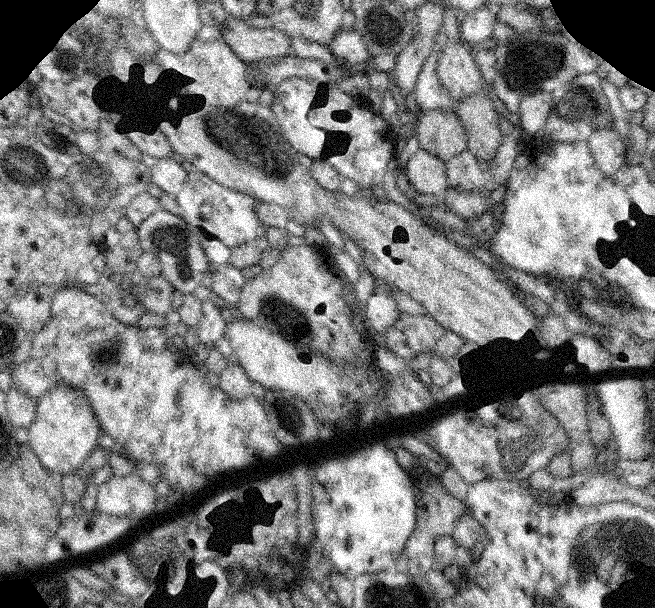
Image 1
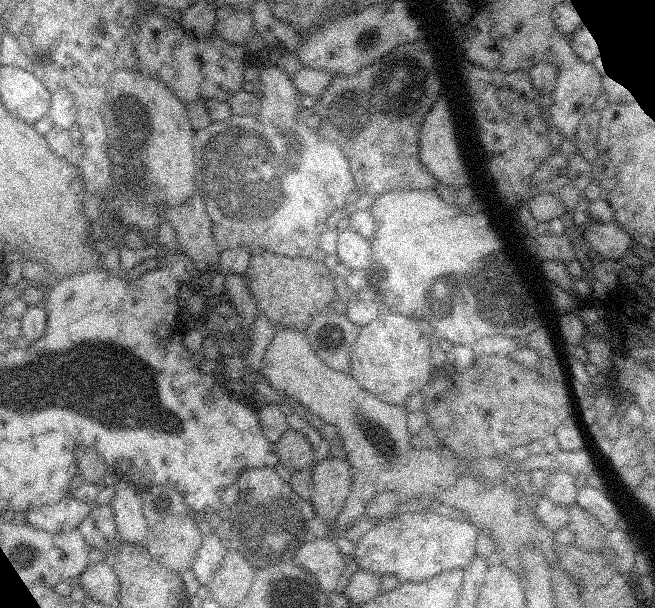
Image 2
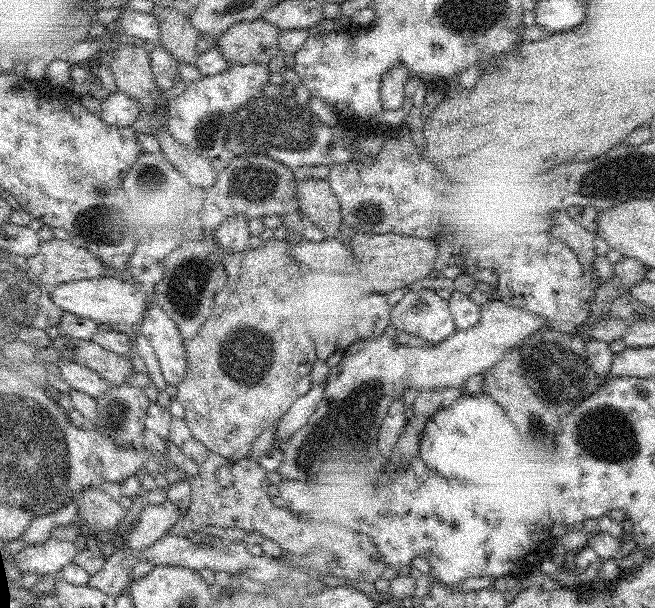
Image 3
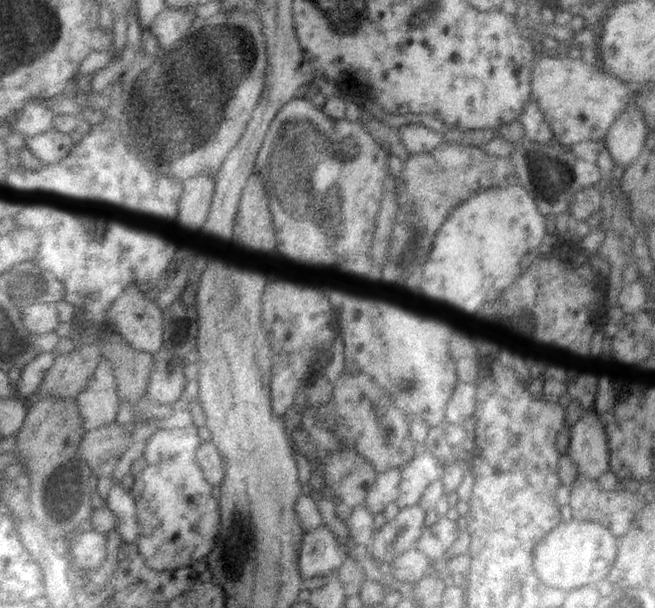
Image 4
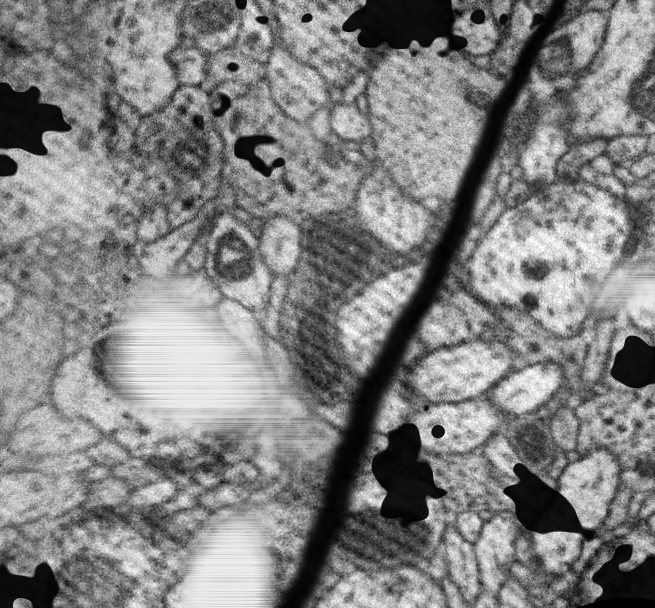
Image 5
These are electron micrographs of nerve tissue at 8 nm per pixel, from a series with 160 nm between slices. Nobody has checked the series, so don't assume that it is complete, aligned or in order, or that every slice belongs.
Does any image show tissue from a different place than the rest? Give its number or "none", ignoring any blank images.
5

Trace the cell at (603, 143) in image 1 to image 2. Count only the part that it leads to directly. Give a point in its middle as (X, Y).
(126, 505)

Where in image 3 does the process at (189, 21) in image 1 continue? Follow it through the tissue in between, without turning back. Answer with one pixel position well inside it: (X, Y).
(103, 301)

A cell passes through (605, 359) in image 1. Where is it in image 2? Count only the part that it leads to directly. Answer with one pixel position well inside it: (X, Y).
(191, 221)

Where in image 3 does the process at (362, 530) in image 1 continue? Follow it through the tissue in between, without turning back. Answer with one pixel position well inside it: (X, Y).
(479, 440)

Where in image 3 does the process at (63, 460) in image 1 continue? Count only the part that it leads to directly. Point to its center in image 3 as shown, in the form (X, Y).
(172, 605)

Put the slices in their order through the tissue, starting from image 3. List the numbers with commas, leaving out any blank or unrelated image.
3, 2, 4, 1

